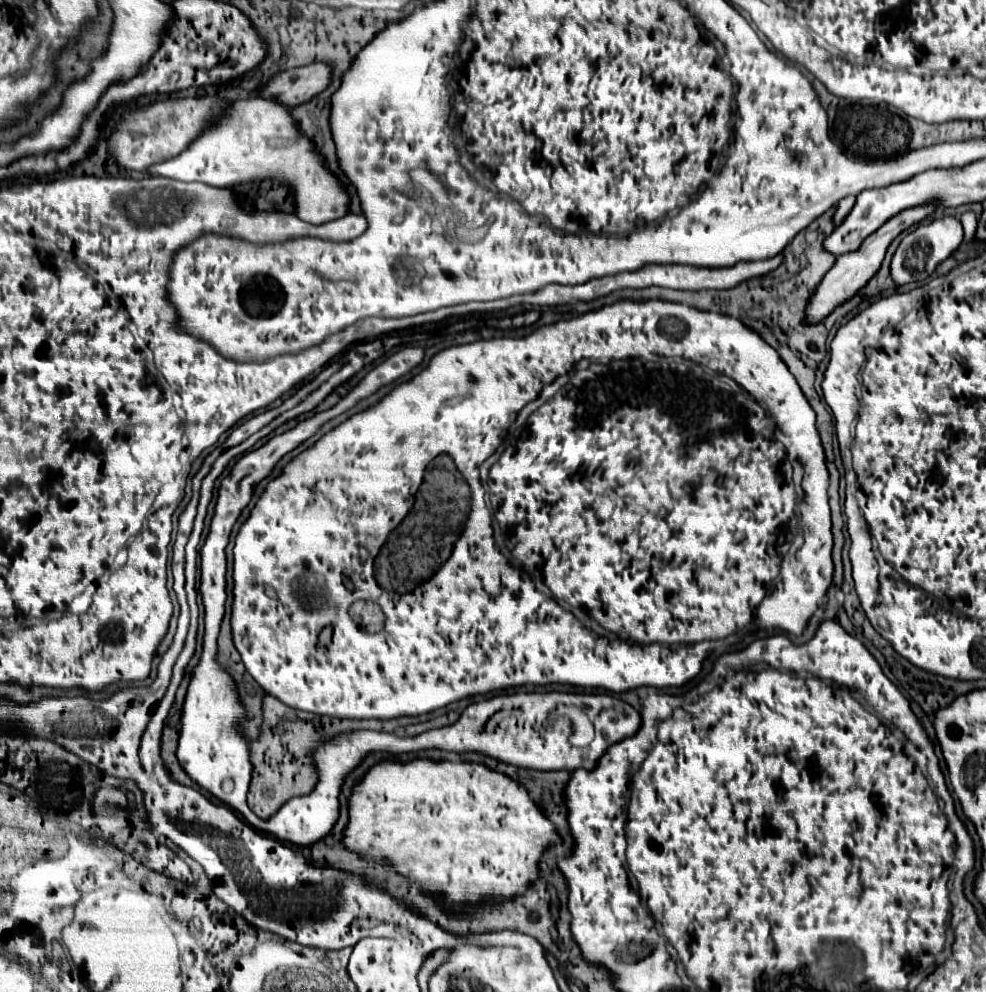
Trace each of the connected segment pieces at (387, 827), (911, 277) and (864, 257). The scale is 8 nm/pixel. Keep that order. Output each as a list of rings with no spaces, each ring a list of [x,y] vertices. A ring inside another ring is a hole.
[[[416,759],[410,763],[392,763],[392,761],[380,763],[380,765],[372,767],[372,771],[368,771],[368,775],[364,777],[364,781],[360,785],[354,787],[354,793],[350,797],[350,823],[346,829],[344,843],[352,851],[358,851],[362,855],[372,855],[386,869],[392,869],[402,875],[418,879],[422,887],[436,891],[440,897],[448,897],[456,903],[462,903],[462,901],[480,903],[480,901],[488,901],[488,899],[502,901],[502,899],[514,899],[518,895],[524,895],[530,889],[528,885],[536,879],[536,863],[542,857],[544,849],[550,847],[552,843],[560,843],[560,837],[556,835],[554,825],[544,817],[540,807],[530,799],[528,791],[524,787],[520,787],[520,783],[516,783],[514,779],[494,773],[494,771],[486,769],[484,765],[470,765],[470,763],[454,765],[450,761],[434,763],[434,761],[426,761],[426,759]]]
[[[944,215],[938,217],[930,223],[922,223],[920,227],[916,227],[912,233],[908,233],[904,237],[904,241],[900,241],[894,257],[892,257],[892,265],[890,265],[890,275],[894,279],[896,285],[906,285],[906,283],[916,283],[916,281],[924,281],[938,263],[942,263],[944,259],[948,259],[958,245],[964,239],[964,231],[960,227],[960,221],[956,217]]]
[[[922,205],[922,207],[914,207],[914,209],[906,209],[902,211],[900,215],[892,217],[888,223],[884,223],[884,227],[880,227],[878,231],[874,231],[868,239],[864,239],[862,247],[858,251],[852,251],[852,253],[844,253],[836,259],[836,265],[832,265],[832,269],[824,275],[824,279],[818,283],[816,291],[810,295],[808,299],[808,307],[806,307],[806,317],[804,317],[804,323],[820,323],[822,319],[826,319],[840,303],[852,299],[874,275],[876,271],[880,269],[882,265],[882,259],[884,259],[884,253],[886,253],[886,247],[890,245],[890,241],[900,235],[904,229],[908,229],[910,225],[914,223],[920,223],[922,219],[926,219],[928,215],[936,213],[936,207],[934,205]]]

